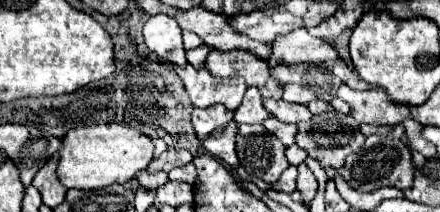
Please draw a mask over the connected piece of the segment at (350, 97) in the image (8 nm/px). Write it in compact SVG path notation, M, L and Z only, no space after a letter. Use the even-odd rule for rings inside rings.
M342 84L338 88L338 98L350 104L350 114L364 124L398 124L406 118L410 118L408 106L392 102L386 90L372 88L368 92L352 90L350 86Z

